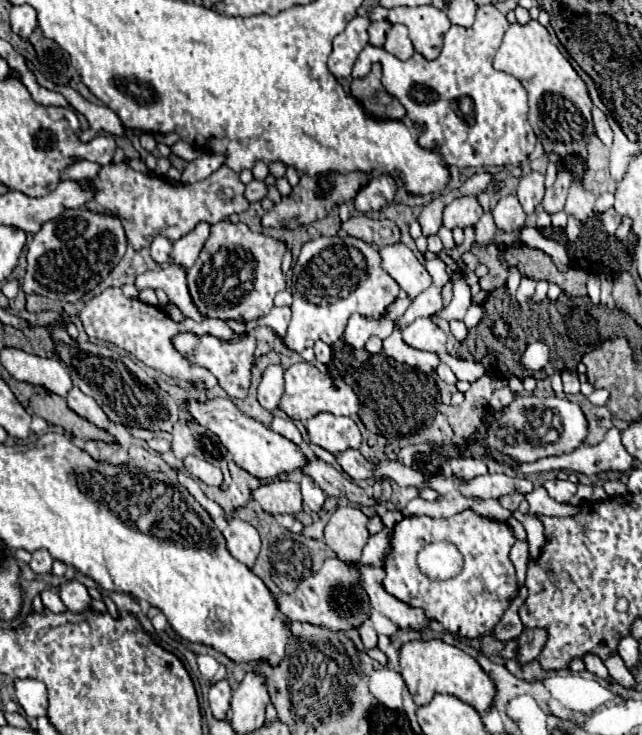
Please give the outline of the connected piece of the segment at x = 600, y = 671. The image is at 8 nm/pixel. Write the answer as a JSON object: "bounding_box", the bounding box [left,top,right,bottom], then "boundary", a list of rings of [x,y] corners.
{"bounding_box":[584,654,610,680],"boundary":[[[584,654],[584,664],[586,664],[586,670],[588,670],[588,672],[592,672],[592,674],[596,674],[596,676],[600,676],[600,678],[610,680],[606,666],[602,664],[600,658],[596,658],[596,654]]]}

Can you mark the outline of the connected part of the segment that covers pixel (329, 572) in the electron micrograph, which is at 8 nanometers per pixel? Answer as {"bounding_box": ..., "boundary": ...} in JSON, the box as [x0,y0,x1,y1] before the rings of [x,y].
{"bounding_box":[276,558,368,630],"boundary":[[[328,558],[328,560],[324,562],[324,566],[322,566],[316,574],[312,574],[310,578],[306,578],[306,580],[292,592],[292,596],[290,596],[290,594],[280,594],[280,596],[276,596],[278,610],[290,621],[320,624],[320,626],[326,626],[326,628],[330,628],[330,630],[358,628],[358,626],[368,618],[368,596],[366,596],[366,592],[364,592],[362,586],[360,586],[356,566],[358,566],[358,564],[352,564],[352,566],[350,566],[350,564],[346,564],[346,562],[338,560],[338,558]]]}

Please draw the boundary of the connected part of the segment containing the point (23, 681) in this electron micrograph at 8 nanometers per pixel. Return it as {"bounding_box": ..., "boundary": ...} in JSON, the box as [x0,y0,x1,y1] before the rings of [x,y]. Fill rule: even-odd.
{"bounding_box":[14,678,48,718],"boundary":[[[16,678],[14,688],[16,688],[16,700],[28,716],[34,716],[34,718],[46,716],[48,694],[46,694],[44,682],[32,680],[32,678]]]}

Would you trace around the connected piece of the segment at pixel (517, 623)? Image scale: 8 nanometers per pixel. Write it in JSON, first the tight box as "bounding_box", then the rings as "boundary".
{"bounding_box":[494,586,528,642],"boundary":[[[520,586],[518,598],[510,604],[510,608],[506,610],[506,614],[502,616],[502,620],[500,620],[500,622],[496,624],[496,628],[494,628],[494,636],[496,636],[496,638],[508,642],[508,640],[514,640],[514,638],[518,638],[518,636],[522,634],[524,624],[522,624],[522,620],[520,620],[520,616],[518,616],[518,610],[520,610],[520,606],[524,604],[524,594],[528,594],[528,588],[526,588],[526,586]]]}

